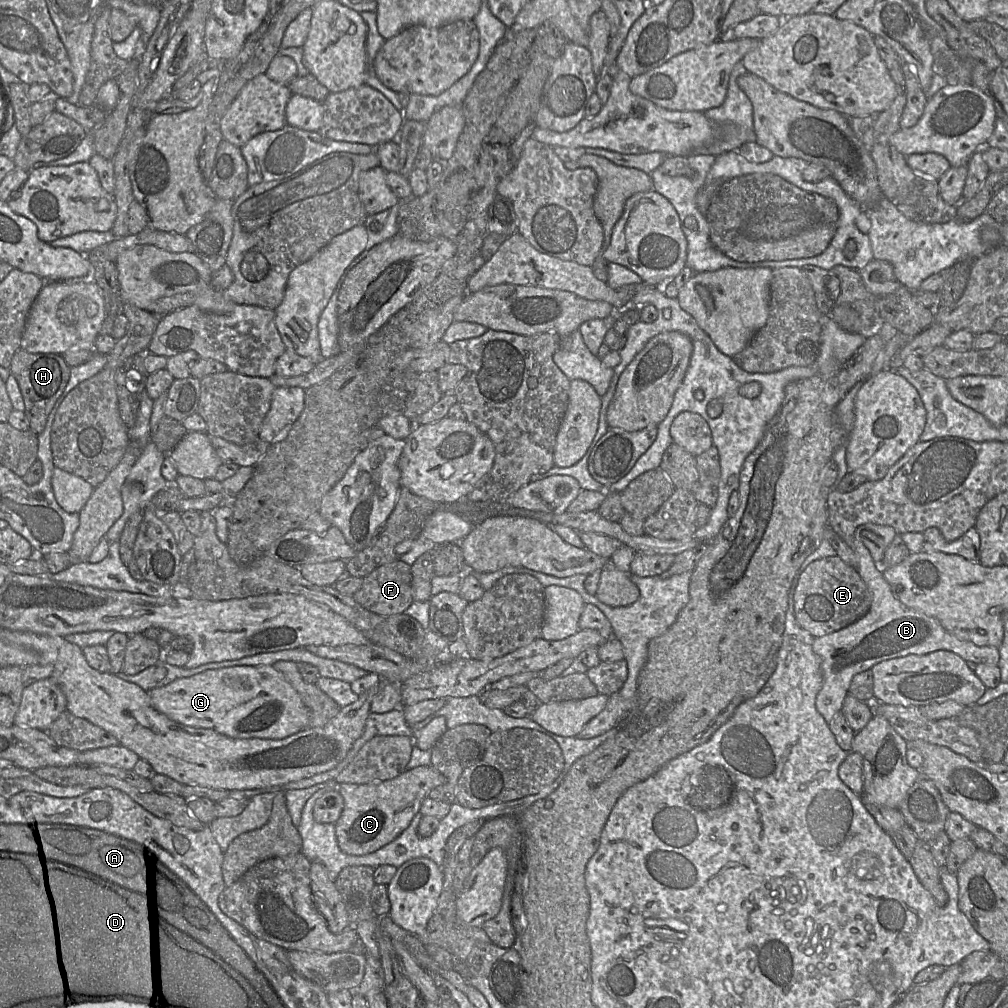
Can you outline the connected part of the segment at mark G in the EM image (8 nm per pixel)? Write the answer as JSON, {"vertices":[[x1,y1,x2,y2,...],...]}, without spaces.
{"vertices":[[272,665,233,666,206,670,148,691,151,706,186,726,212,729,231,738,282,739,310,727,309,710,298,692]]}

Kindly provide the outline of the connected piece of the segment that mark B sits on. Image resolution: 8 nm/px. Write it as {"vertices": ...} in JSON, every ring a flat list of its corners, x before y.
{"vertices":[[854,536,842,539,852,548,858,558,857,572,872,593,872,604,868,613,856,622,814,639,813,651,821,658,823,675,823,684,815,703,818,712,828,724,841,711,853,677,882,661,947,650,975,664,998,664,1000,653,997,647,977,646,970,641,961,640,945,630,936,618,903,605,895,597,890,584,885,579,883,567,873,560,865,545]]}

